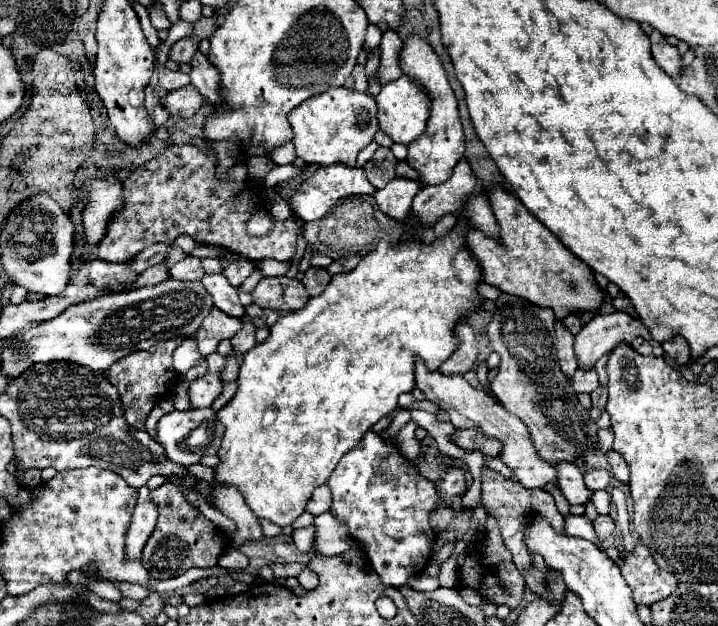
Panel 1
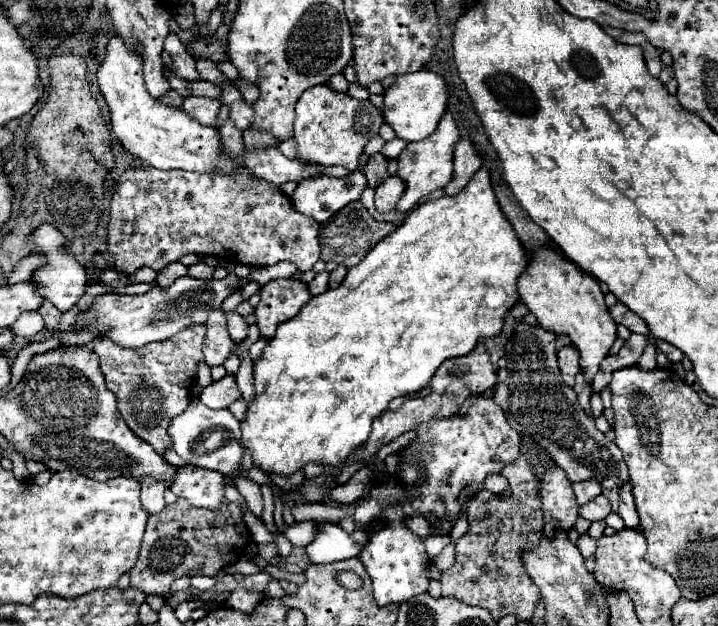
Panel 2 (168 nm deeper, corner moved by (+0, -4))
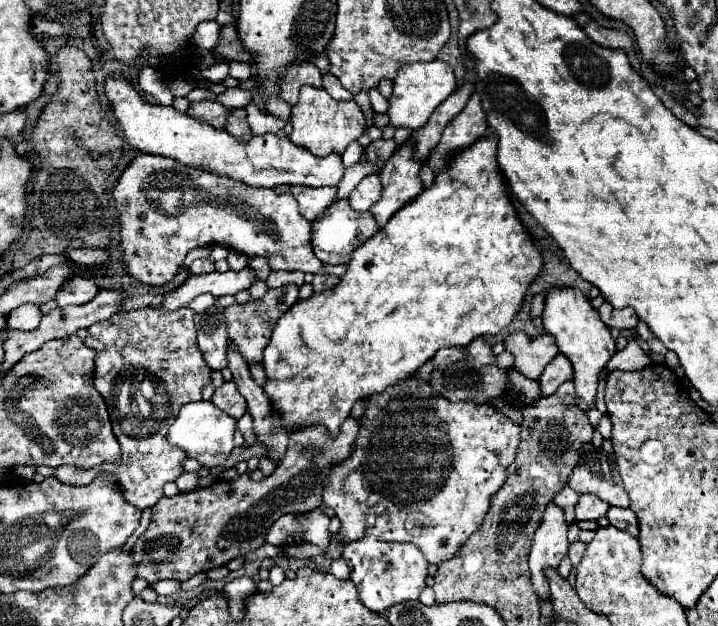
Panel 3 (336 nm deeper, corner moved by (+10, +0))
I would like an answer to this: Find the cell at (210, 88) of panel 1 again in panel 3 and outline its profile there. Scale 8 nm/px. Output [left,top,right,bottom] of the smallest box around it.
[225,108,251,136]

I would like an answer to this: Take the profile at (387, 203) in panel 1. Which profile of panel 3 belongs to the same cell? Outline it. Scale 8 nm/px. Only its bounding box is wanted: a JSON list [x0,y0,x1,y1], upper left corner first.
[349,174,383,212]

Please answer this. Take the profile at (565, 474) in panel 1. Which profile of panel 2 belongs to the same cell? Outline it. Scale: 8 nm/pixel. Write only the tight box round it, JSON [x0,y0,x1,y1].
[579,494,613,522]

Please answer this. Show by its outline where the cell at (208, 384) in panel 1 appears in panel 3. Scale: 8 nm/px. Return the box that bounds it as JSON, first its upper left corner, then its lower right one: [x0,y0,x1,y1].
[211,380,245,420]

